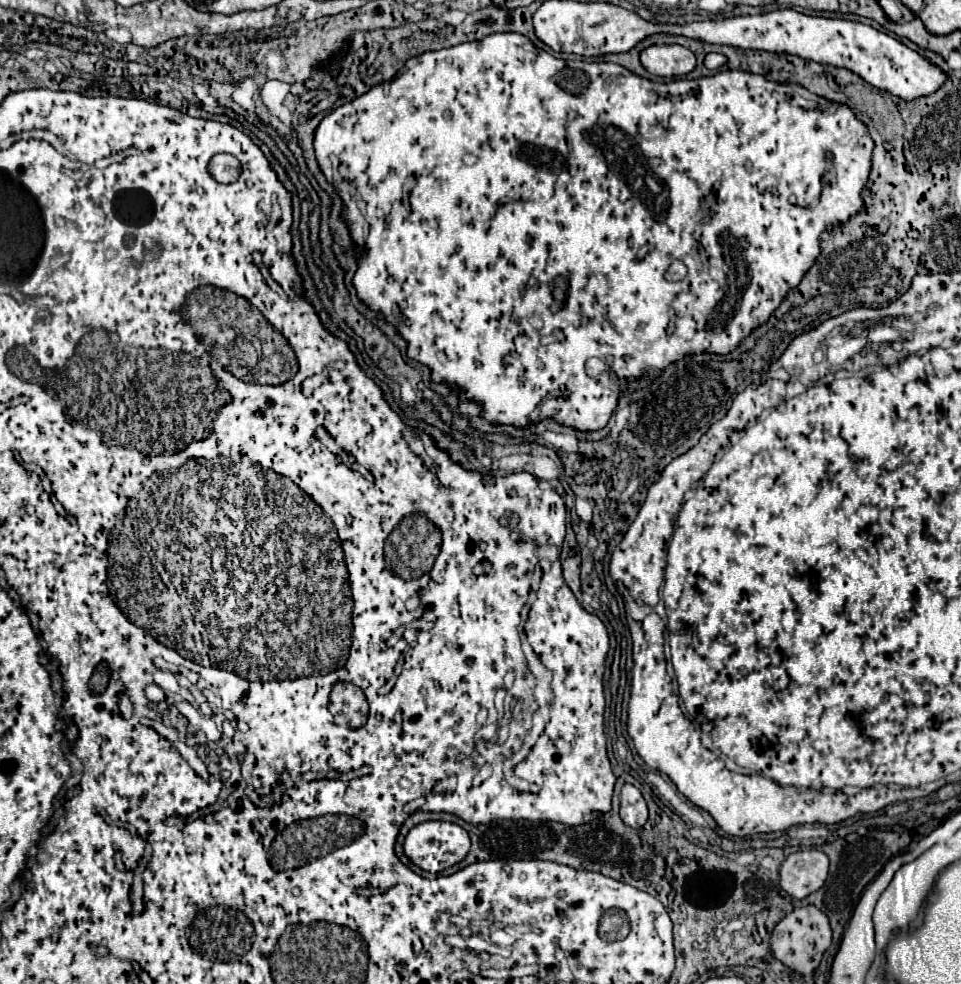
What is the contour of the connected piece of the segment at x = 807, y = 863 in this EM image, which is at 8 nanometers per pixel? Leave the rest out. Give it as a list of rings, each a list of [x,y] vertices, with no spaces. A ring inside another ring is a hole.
[[[805,849],[787,855],[781,863],[779,885],[793,897],[805,899],[813,891],[821,889],[829,871],[829,859],[823,851]]]

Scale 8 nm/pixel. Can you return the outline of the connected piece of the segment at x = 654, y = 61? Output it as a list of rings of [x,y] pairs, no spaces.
[[[649,45],[639,53],[641,65],[659,77],[685,75],[695,69],[695,55],[681,45]]]

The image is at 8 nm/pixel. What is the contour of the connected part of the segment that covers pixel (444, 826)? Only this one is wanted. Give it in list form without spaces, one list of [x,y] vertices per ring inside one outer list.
[[[425,821],[425,823],[415,825],[409,831],[403,847],[405,847],[405,855],[417,867],[421,867],[423,871],[429,871],[429,873],[439,873],[443,869],[453,867],[455,863],[459,863],[469,853],[471,839],[469,839],[469,833],[463,827],[455,825],[455,823],[447,823],[447,821]]]

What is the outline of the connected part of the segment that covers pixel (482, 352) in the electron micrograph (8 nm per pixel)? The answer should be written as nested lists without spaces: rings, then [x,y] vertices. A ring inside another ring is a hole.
[[[493,33],[493,35],[487,35],[487,37],[485,37],[485,39],[481,39],[481,41],[471,41],[471,43],[461,43],[461,45],[455,45],[455,47],[447,47],[447,49],[439,49],[439,51],[429,51],[429,53],[421,53],[421,55],[417,55],[417,57],[411,57],[411,59],[409,59],[409,61],[407,61],[407,63],[405,63],[405,65],[403,65],[403,69],[399,69],[399,71],[397,71],[397,75],[395,75],[395,77],[393,77],[393,79],[391,79],[391,81],[389,81],[389,83],[387,83],[387,81],[385,81],[385,83],[379,83],[379,85],[375,85],[375,87],[371,87],[371,89],[369,89],[369,91],[367,91],[367,93],[365,93],[365,95],[361,95],[361,97],[357,97],[357,99],[353,99],[353,101],[349,101],[349,103],[345,103],[345,105],[339,105],[339,107],[337,107],[337,109],[333,109],[333,111],[331,111],[331,113],[329,113],[329,115],[325,115],[325,117],[323,117],[323,119],[321,119],[321,123],[319,123],[319,127],[317,127],[317,131],[319,131],[319,129],[329,129],[329,131],[325,131],[325,135],[321,135],[321,137],[319,137],[319,135],[317,135],[317,137],[315,137],[315,155],[317,155],[317,161],[319,161],[319,165],[321,165],[321,171],[323,171],[323,175],[325,175],[325,179],[327,179],[327,181],[329,181],[329,183],[331,183],[331,185],[333,185],[333,187],[335,187],[335,191],[337,191],[337,193],[339,193],[339,197],[341,197],[341,201],[343,201],[343,207],[341,207],[341,217],[343,217],[343,219],[345,219],[345,223],[347,223],[347,225],[349,225],[349,235],[351,235],[351,239],[353,239],[353,245],[355,245],[355,249],[357,249],[357,253],[355,253],[355,259],[357,259],[357,271],[355,271],[355,275],[353,275],[353,287],[355,287],[355,291],[357,291],[357,297],[359,297],[359,299],[361,299],[361,301],[363,301],[363,303],[365,303],[365,305],[367,305],[367,307],[369,307],[369,309],[373,309],[373,311],[379,311],[379,313],[381,313],[381,315],[383,315],[383,317],[385,317],[385,321],[387,321],[387,323],[391,323],[391,325],[393,325],[393,327],[397,327],[397,333],[399,333],[399,335],[401,335],[401,337],[403,337],[403,339],[405,339],[405,341],[407,341],[407,357],[409,357],[409,359],[415,359],[415,361],[417,361],[417,363],[421,363],[421,365],[425,365],[425,367],[429,367],[429,369],[431,369],[431,381],[435,381],[435,383],[447,383],[447,385],[449,385],[449,387],[451,387],[451,389],[453,389],[453,391],[457,391],[457,395],[459,395],[459,399],[465,399],[465,401],[473,401],[473,403],[477,403],[477,405],[481,405],[481,417],[483,417],[483,419],[485,419],[485,421],[489,421],[489,423],[491,423],[491,425],[513,425],[513,427],[525,427],[525,425],[529,425],[529,423],[535,423],[535,421],[543,421],[543,419],[555,419],[555,421],[557,421],[557,423],[561,423],[561,425],[565,425],[565,427],[575,427],[575,429],[579,429],[579,431],[597,431],[597,429],[603,429],[603,427],[605,427],[605,425],[607,425],[607,421],[609,421],[609,419],[611,419],[611,413],[613,413],[613,411],[615,411],[615,407],[617,407],[617,401],[619,401],[619,397],[621,397],[621,393],[623,393],[623,391],[629,391],[629,387],[631,387],[631,385],[639,385],[639,383],[645,383],[645,385],[647,385],[647,383],[651,383],[651,381],[653,381],[653,379],[657,379],[657,377],[659,377],[659,375],[647,375],[647,373],[653,373],[653,371],[663,371],[663,369],[665,369],[665,367],[669,367],[669,365],[671,365],[671,363],[673,363],[673,361],[679,361],[679,359],[683,359],[683,357],[685,357],[685,355],[697,355],[697,353],[717,353],[717,355],[727,355],[727,353],[731,353],[731,351],[733,351],[733,349],[735,349],[735,347],[737,347],[737,346],[738,346],[738,345],[739,345],[739,344],[740,344],[740,342],[741,342],[741,341],[742,341],[742,340],[743,340],[743,339],[745,339],[745,338],[746,338],[746,337],[747,337],[747,336],[748,336],[748,335],[749,335],[749,334],[750,334],[750,333],[751,333],[751,332],[752,332],[752,331],[753,331],[753,329],[755,329],[755,328],[757,328],[757,327],[759,327],[759,325],[763,325],[763,323],[767,323],[767,321],[769,321],[769,317],[771,317],[771,313],[773,313],[773,311],[775,311],[775,309],[777,309],[777,307],[779,307],[779,303],[781,303],[781,301],[783,301],[783,299],[785,299],[785,295],[787,295],[787,293],[789,293],[789,291],[791,291],[791,289],[795,289],[795,287],[797,287],[797,285],[799,285],[799,283],[801,283],[801,279],[803,279],[803,277],[805,277],[805,273],[807,273],[807,271],[809,271],[809,267],[811,267],[811,265],[813,265],[813,263],[815,263],[815,259],[817,259],[817,255],[819,255],[819,251],[821,251],[821,247],[819,247],[819,239],[821,239],[821,233],[823,233],[823,231],[825,231],[825,229],[827,229],[827,227],[829,227],[829,225],[837,225],[837,223],[847,223],[847,221],[849,221],[849,219],[851,219],[851,217],[853,217],[853,215],[857,215],[857,213],[859,213],[859,211],[863,211],[863,209],[865,209],[865,205],[863,205],[863,199],[861,199],[861,191],[863,191],[863,187],[865,187],[865,183],[867,183],[867,177],[869,177],[869,171],[871,171],[871,153],[873,153],[873,139],[871,139],[871,135],[869,135],[869,129],[867,129],[867,125],[865,125],[865,123],[861,123],[861,121],[859,121],[859,119],[857,119],[857,117],[855,117],[855,113],[853,113],[853,111],[851,111],[851,109],[849,109],[849,107],[847,107],[847,105],[843,105],[843,103],[833,103],[833,101],[829,101],[829,99],[825,99],[825,97],[819,97],[819,95],[813,95],[813,93],[809,93],[809,91],[807,91],[807,89],[805,89],[805,87],[801,87],[801,85],[781,85],[781,93],[779,93],[779,91],[777,91],[777,83],[773,83],[773,81],[769,81],[769,79],[765,79],[765,77],[763,77],[763,75],[753,75],[753,73],[747,73],[747,71],[721,71],[721,73],[715,73],[715,75],[711,75],[711,77],[699,77],[699,79],[681,79],[681,81],[673,81],[673,83],[653,83],[653,81],[649,81],[649,79],[643,79],[643,77],[639,77],[639,75],[635,75],[635,73],[631,73],[631,71],[627,71],[627,69],[625,69],[625,67],[621,67],[621,65],[615,65],[615,63],[585,63],[585,61],[581,61],[581,59],[571,59],[571,61],[567,61],[567,59],[559,59],[559,57],[553,57],[553,55],[551,55],[551,53],[547,53],[547,51],[541,51],[541,49],[535,49],[535,45],[533,45],[533,43],[531,43],[531,41],[529,41],[529,39],[527,39],[527,37],[525,37],[525,35],[519,35],[519,33]],[[609,97],[637,97],[637,117],[613,117],[613,109],[615,109],[615,105],[613,105],[613,99],[609,99]],[[797,103],[811,103],[811,105],[817,105],[817,107],[813,107],[813,109],[809,109],[809,107],[803,107],[803,105],[797,105]],[[711,193],[715,193],[715,197],[717,197],[717,203],[715,203],[715,211],[711,211],[711,219],[709,219],[709,221],[703,221],[703,207],[701,207],[701,201],[703,201],[703,199],[705,199],[705,197],[709,197],[709,195],[711,195]],[[701,247],[703,247],[703,251],[705,251],[705,255],[707,255],[707,263],[705,263],[705,265],[703,265],[703,263],[701,263],[701,259],[699,259],[699,257],[701,257],[701,251],[699,251],[699,249],[701,249]],[[673,259],[681,259],[681,261],[683,261],[683,263],[685,263],[685,265],[687,265],[687,269],[689,269],[689,273],[687,273],[687,279],[681,279],[681,281],[677,281],[677,283],[671,283],[671,281],[667,281],[667,279],[665,279],[665,277],[663,277],[663,275],[665,275],[665,271],[667,271],[667,267],[669,267],[669,265],[671,265],[671,261],[673,261]],[[557,283],[565,283],[565,285],[567,285],[567,291],[565,291],[565,297],[563,297],[563,301],[561,301],[561,305],[559,305],[559,309],[557,309],[557,313],[553,313],[553,311],[551,311],[551,305],[553,305],[553,297],[555,297],[555,287],[557,287]],[[741,311],[747,311],[747,313],[749,313],[749,311],[751,311],[751,323],[747,323],[747,325],[745,325],[745,321],[743,321],[743,317],[741,317]],[[555,329],[557,329],[557,331],[561,331],[561,333],[563,333],[563,337],[565,337],[565,339],[551,339],[551,341],[547,341],[547,339],[545,339],[545,335],[551,335],[551,333],[553,333],[553,331],[555,331]],[[589,357],[599,357],[599,359],[603,359],[603,361],[605,361],[605,363],[607,363],[607,367],[609,367],[609,369],[607,369],[607,373],[603,373],[603,375],[599,375],[599,377],[597,377],[597,379],[591,379],[591,377],[587,377],[587,375],[585,375],[585,361],[587,361],[587,359],[589,359]]]

